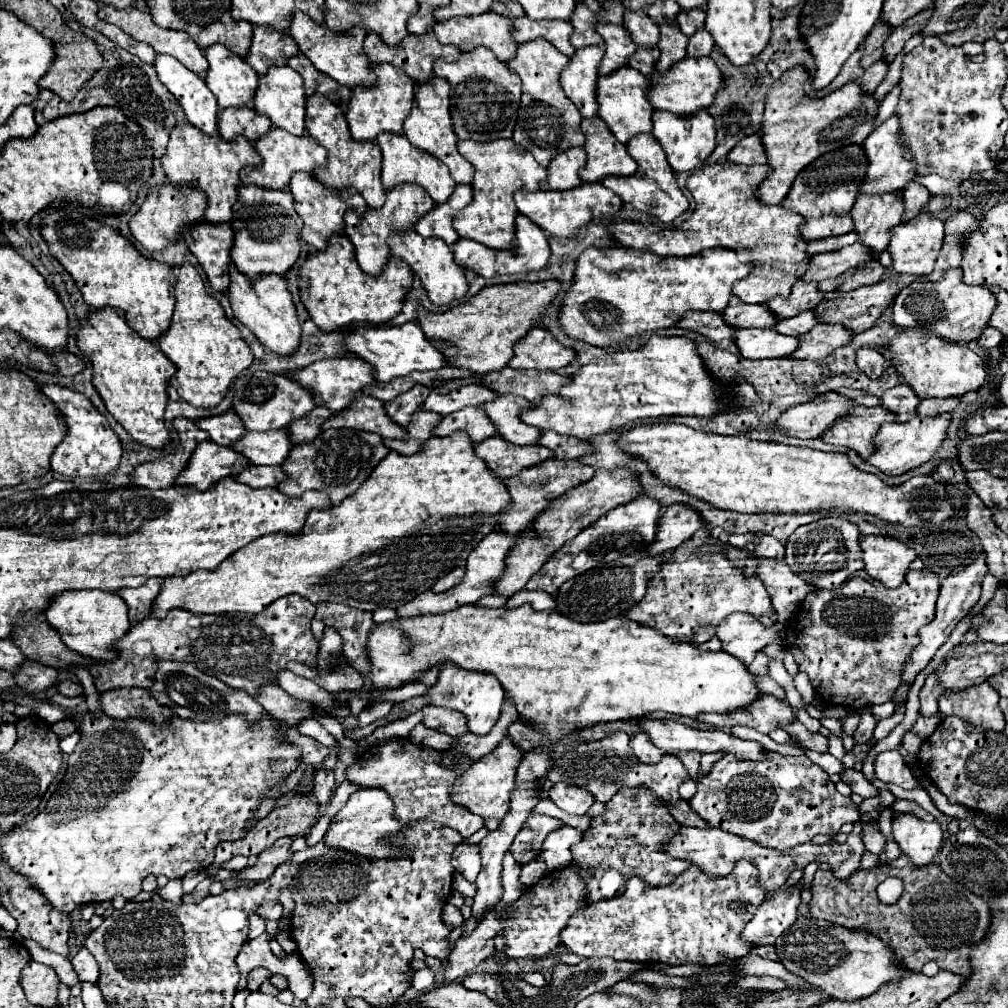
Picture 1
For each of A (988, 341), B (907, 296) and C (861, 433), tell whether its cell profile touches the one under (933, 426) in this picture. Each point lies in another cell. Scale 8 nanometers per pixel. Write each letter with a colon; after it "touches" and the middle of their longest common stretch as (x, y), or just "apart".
A: apart
B: apart
C: touches (875, 434)

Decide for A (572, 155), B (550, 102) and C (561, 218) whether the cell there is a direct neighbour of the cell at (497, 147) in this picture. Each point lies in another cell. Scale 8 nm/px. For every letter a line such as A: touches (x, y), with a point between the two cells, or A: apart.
A: touches (544, 179)
B: touches (528, 151)
C: touches (517, 190)

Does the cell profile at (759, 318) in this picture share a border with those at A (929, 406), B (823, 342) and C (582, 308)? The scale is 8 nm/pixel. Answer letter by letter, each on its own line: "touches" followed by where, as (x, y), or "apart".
A: apart
B: apart
C: touches (727, 303)

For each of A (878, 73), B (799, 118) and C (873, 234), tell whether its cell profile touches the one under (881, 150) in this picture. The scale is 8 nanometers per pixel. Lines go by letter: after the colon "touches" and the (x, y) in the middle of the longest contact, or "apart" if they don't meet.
A: apart
B: touches (867, 136)
C: touches (880, 193)

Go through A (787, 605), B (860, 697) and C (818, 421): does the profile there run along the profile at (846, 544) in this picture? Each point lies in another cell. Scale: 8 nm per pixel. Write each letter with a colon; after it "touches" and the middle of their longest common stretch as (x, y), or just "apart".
A: touches (789, 566)
B: touches (842, 583)
C: apart

